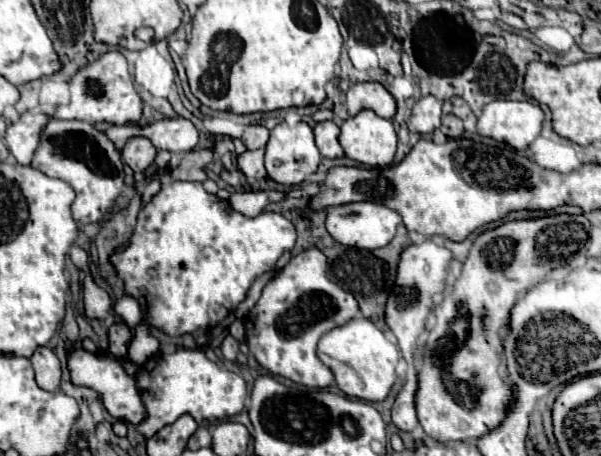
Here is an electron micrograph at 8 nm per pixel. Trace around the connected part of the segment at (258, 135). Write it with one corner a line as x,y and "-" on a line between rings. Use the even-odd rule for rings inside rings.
259,124
247,126
241,140
243,140
243,144
247,146
247,150
265,148
265,144
267,144
267,140
269,140
269,130
267,130
265,126
259,126

